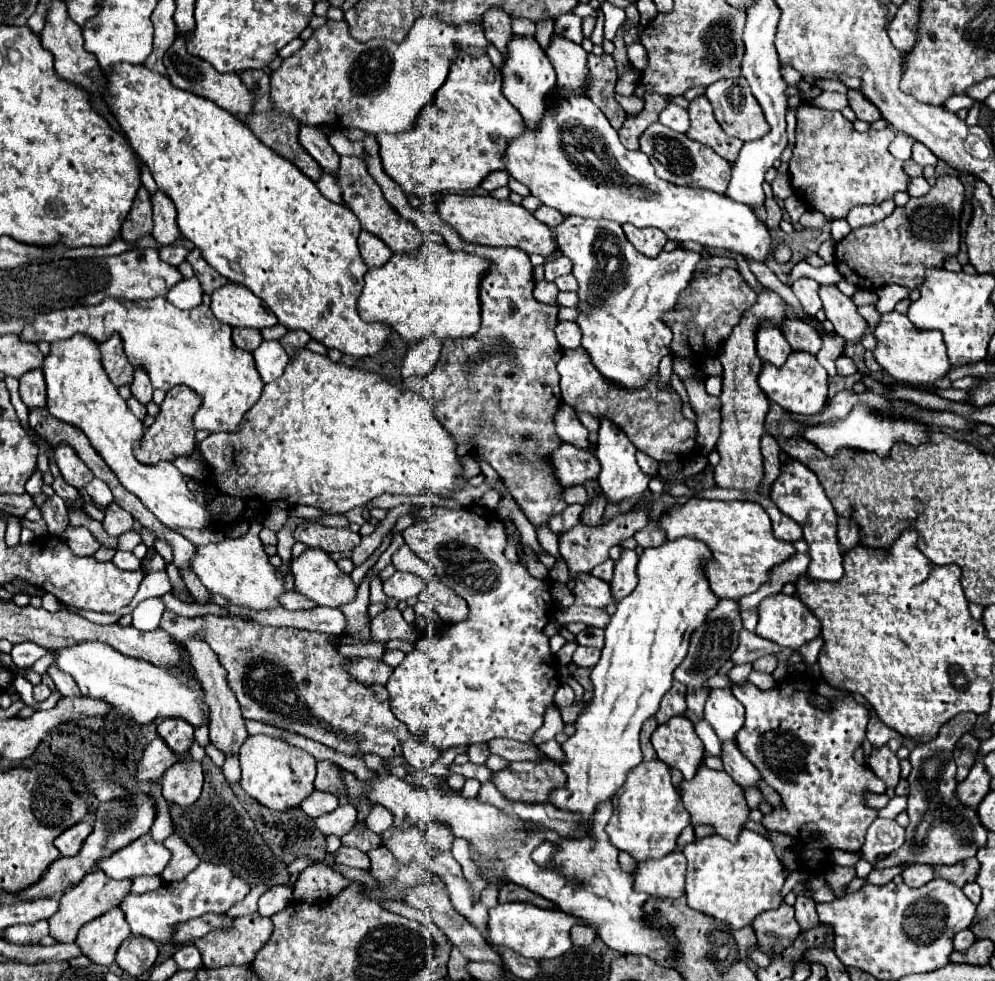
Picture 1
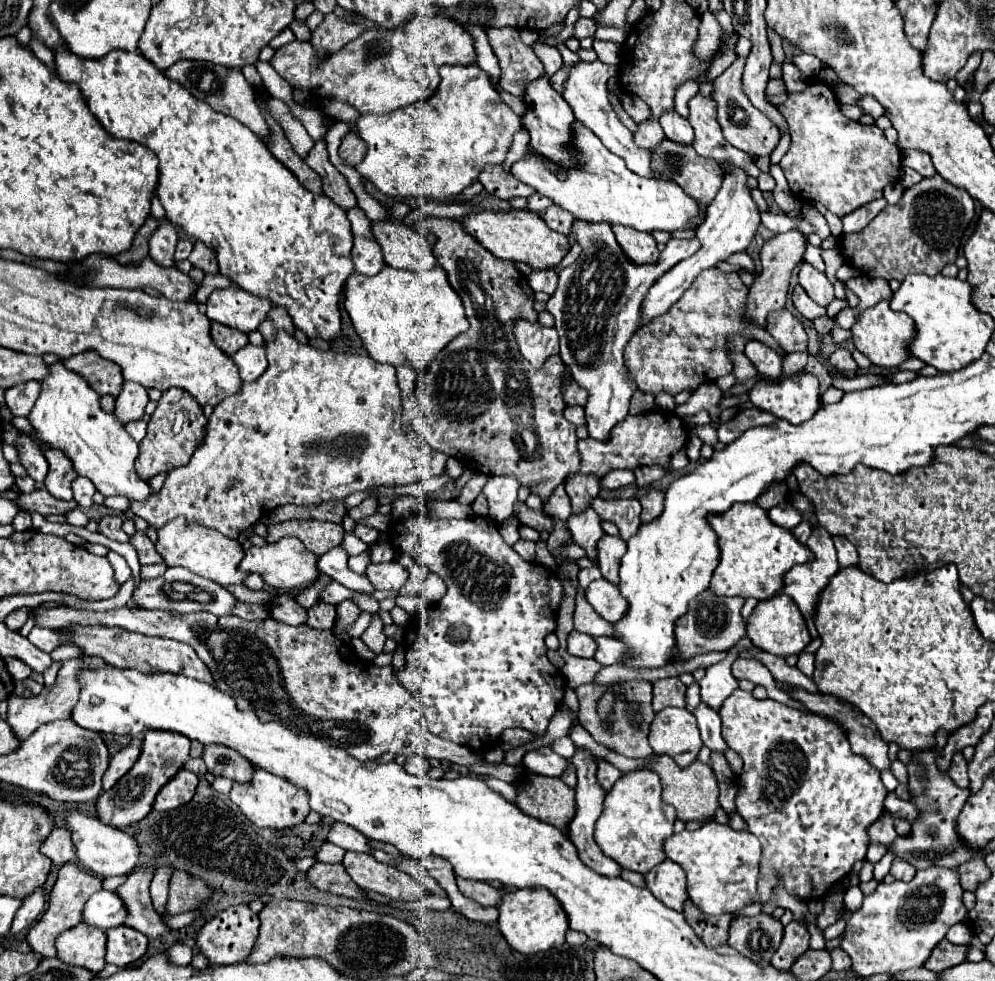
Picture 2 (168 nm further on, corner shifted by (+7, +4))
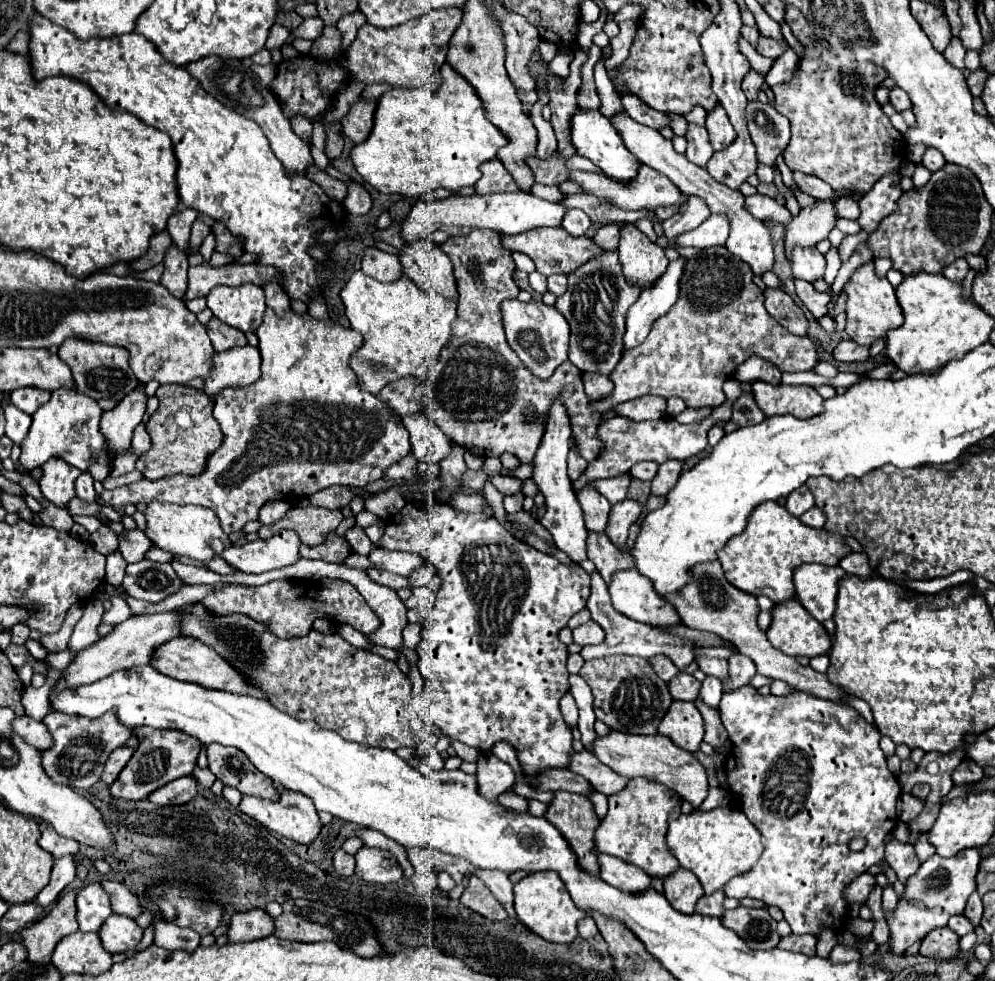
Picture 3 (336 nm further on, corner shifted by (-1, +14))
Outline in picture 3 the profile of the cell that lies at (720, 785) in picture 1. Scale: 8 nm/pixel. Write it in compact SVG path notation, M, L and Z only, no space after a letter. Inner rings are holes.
M610 730L606 736L598 736L594 744L590 744L590 754L594 754L600 762L610 766L614 772L626 778L648 778L672 788L680 798L688 800L694 808L698 808L708 796L708 778L706 768L686 750L678 748L670 738L654 734L654 736L636 736L624 734L618 730Z

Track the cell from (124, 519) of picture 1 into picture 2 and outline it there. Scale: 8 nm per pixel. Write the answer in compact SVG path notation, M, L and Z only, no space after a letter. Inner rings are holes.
M124 512L122 516L102 516L100 522L98 522L98 532L108 536L110 540L116 540L116 542L128 542L128 534L124 534L122 530L122 524L126 520L134 520L136 514L132 512Z

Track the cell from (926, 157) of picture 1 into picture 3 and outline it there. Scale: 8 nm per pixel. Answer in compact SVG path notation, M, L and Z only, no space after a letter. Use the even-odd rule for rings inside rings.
M928 148L926 150L926 154L924 154L924 158L922 158L922 166L924 168L928 168L930 172L936 172L938 168L942 168L946 162L944 162L944 156L938 152L938 150L934 150L934 148Z

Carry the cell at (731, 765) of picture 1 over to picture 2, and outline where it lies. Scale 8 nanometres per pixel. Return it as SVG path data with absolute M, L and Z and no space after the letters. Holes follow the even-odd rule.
M704 702L694 710L694 716L698 720L698 728L700 728L704 746L724 754L728 750L728 744L720 734L720 716L714 710L710 710Z

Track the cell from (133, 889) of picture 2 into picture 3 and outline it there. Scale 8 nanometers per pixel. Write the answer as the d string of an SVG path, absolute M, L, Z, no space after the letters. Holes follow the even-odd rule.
M104 880L100 882L104 892L108 894L110 898L110 904L112 904L112 912L116 914L124 914L128 918L138 918L142 914L140 910L140 902L138 898L120 882L112 882L112 880Z

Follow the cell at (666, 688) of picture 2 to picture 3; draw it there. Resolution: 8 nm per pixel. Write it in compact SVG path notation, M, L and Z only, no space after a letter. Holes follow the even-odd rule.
M680 672L670 684L668 690L674 700L696 700L700 692L700 682L692 674Z

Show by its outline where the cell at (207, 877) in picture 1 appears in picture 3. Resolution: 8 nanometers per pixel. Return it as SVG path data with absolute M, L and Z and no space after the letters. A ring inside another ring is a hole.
M90 884L76 894L76 910L80 932L98 932L104 920L112 914L108 894L100 884Z

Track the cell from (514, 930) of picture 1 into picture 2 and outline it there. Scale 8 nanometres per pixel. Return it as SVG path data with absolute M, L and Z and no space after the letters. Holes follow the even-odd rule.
M512 890L500 900L498 914L498 930L506 942L522 954L536 954L564 944L564 934L568 930L566 914L562 914L562 906L558 906L546 890Z

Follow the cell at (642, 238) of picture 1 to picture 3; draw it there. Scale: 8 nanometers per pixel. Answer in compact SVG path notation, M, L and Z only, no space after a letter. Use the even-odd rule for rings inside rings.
M634 224L622 226L618 258L626 282L640 290L650 288L668 268L664 250L650 242Z

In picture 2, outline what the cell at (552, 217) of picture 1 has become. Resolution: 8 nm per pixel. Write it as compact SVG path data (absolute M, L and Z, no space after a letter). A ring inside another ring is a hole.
M548 206L548 210L542 214L544 222L548 224L548 228L556 230L556 232L562 232L562 234L570 234L570 226L574 222L574 216L558 206Z

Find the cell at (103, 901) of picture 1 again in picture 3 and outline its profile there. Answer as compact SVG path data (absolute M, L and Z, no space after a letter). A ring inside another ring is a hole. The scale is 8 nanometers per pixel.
M76 890L64 894L64 898L60 898L44 918L36 920L32 926L28 926L20 932L22 944L26 944L24 948L28 952L28 956L26 956L28 962L48 964L56 944L64 936L74 934L78 930L74 894L76 894Z

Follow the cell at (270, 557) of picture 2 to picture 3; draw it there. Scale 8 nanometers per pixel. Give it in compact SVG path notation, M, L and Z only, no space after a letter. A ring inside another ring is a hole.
M280 530L268 540L254 540L242 546L222 548L218 540L210 540L210 548L222 556L234 570L246 574L260 574L274 568L290 566L298 560L298 534L292 530Z

